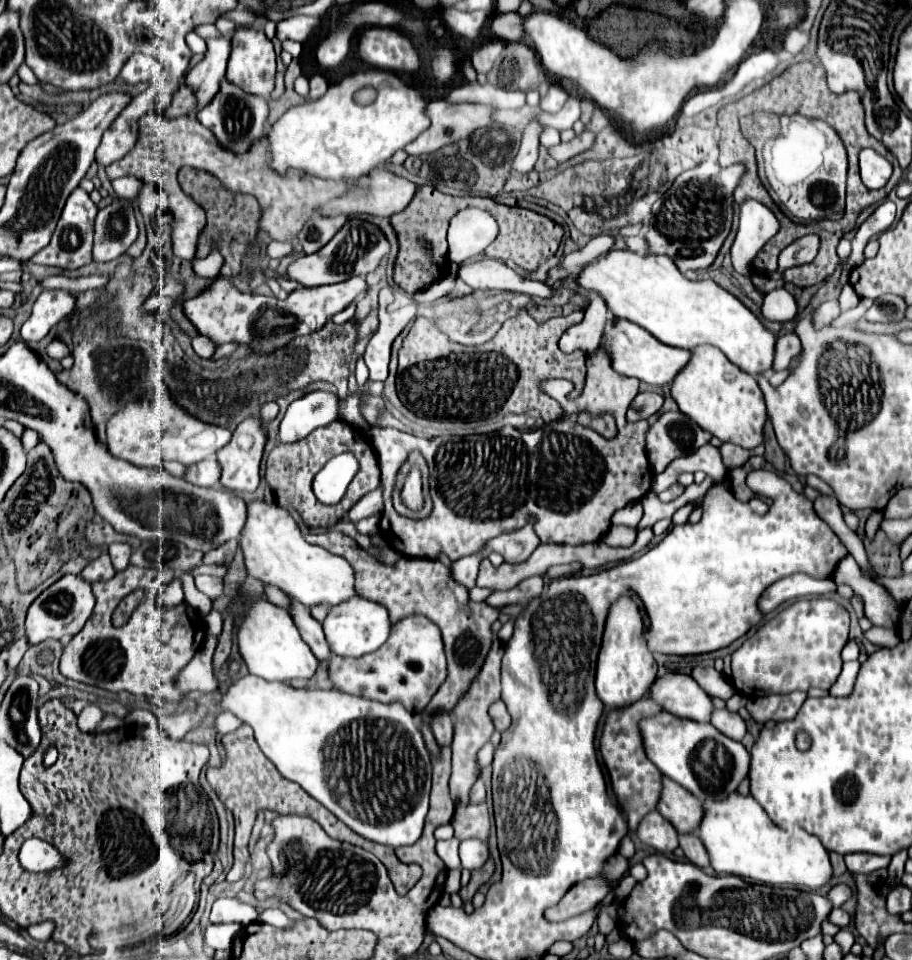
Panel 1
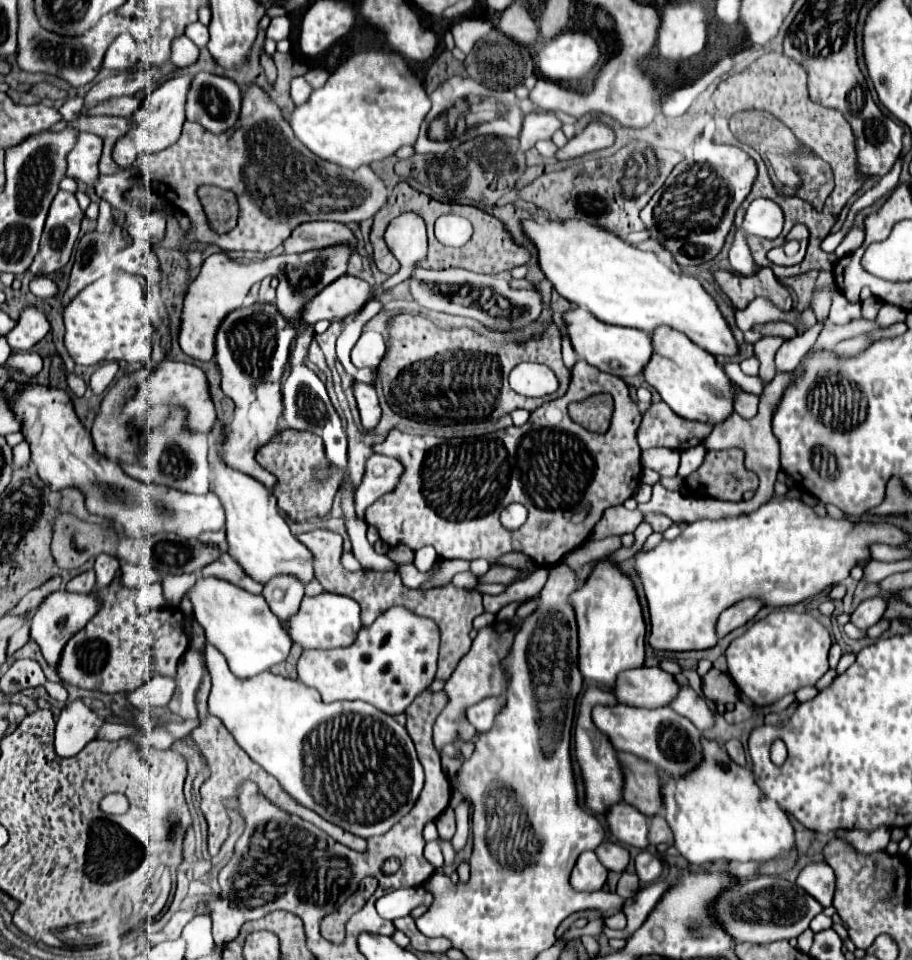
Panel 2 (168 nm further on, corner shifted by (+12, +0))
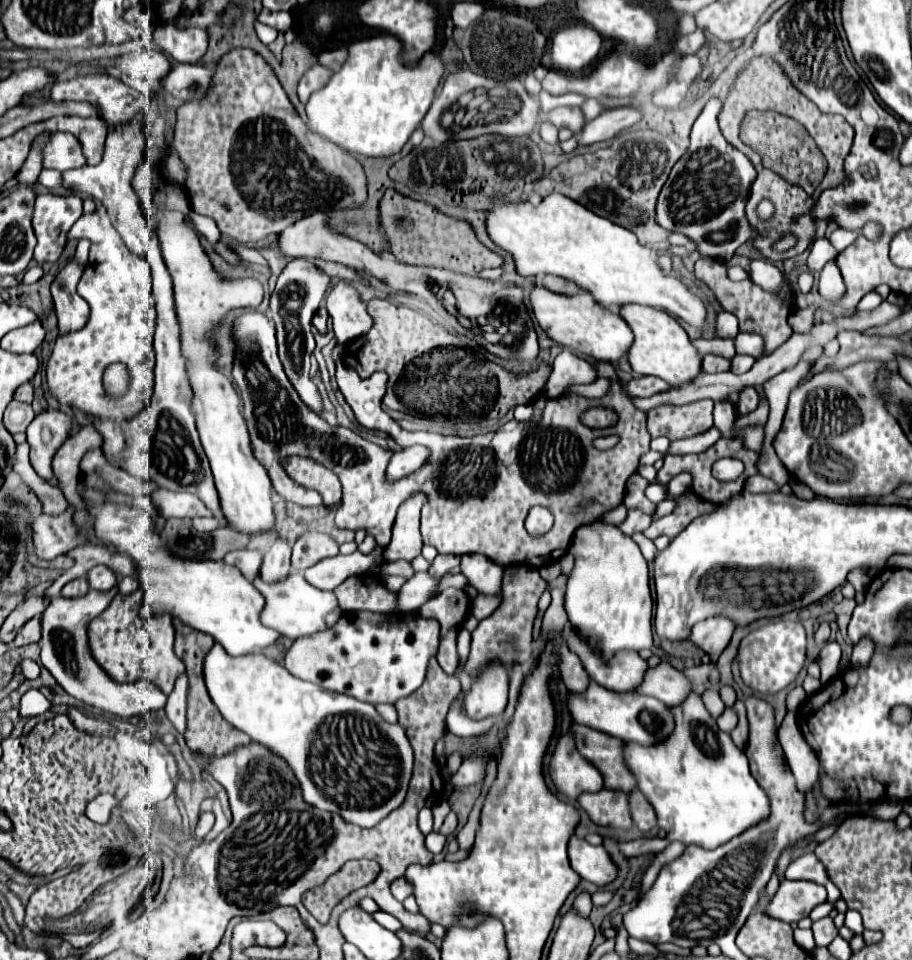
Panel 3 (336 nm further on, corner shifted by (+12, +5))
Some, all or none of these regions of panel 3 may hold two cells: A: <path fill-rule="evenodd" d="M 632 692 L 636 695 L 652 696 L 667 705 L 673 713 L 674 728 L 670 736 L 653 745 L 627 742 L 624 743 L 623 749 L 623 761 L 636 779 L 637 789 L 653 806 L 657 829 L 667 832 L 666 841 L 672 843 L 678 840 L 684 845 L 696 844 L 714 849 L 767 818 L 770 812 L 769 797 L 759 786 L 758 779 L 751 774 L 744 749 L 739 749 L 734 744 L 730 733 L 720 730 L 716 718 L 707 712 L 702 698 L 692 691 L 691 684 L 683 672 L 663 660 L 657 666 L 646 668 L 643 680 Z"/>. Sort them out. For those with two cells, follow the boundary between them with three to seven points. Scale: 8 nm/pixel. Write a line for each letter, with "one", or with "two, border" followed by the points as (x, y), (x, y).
A: two, border (691, 691), (680, 703), (669, 707)

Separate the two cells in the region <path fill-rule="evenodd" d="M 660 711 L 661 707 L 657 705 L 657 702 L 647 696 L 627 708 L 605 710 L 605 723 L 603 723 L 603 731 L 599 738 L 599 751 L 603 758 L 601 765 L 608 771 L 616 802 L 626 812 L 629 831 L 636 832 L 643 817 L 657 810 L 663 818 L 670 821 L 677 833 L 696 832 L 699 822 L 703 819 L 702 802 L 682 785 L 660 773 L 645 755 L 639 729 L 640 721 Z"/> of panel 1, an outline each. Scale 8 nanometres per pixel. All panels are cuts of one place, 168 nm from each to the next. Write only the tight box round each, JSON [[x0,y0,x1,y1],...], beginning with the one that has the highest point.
[[599,696,662,832],[656,774,703,833]]

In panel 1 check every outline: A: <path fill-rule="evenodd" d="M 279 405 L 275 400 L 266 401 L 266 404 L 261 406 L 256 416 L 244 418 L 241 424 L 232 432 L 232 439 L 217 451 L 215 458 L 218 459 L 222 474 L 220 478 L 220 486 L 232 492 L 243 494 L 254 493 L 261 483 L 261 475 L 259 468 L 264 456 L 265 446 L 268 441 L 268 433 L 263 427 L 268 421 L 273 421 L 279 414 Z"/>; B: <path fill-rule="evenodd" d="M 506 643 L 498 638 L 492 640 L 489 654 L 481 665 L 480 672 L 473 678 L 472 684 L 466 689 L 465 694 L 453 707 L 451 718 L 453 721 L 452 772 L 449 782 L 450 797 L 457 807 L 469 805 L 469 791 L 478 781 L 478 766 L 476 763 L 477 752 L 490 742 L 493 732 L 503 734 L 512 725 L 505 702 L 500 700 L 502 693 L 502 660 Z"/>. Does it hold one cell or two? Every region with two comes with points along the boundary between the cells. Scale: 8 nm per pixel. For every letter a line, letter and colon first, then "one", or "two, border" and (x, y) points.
A: one
B: two, border (499, 700), (495, 700), (487, 709), (495, 731)

